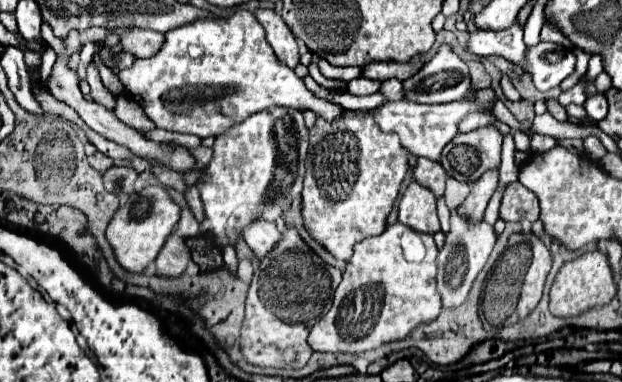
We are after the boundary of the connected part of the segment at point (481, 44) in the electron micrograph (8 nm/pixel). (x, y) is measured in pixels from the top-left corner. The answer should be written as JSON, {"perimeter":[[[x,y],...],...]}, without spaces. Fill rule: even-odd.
{"perimeter":[[[514,21],[510,29],[504,31],[476,31],[470,35],[466,51],[478,57],[502,55],[504,59],[518,63],[524,67],[524,41],[522,41],[522,25]]]}

